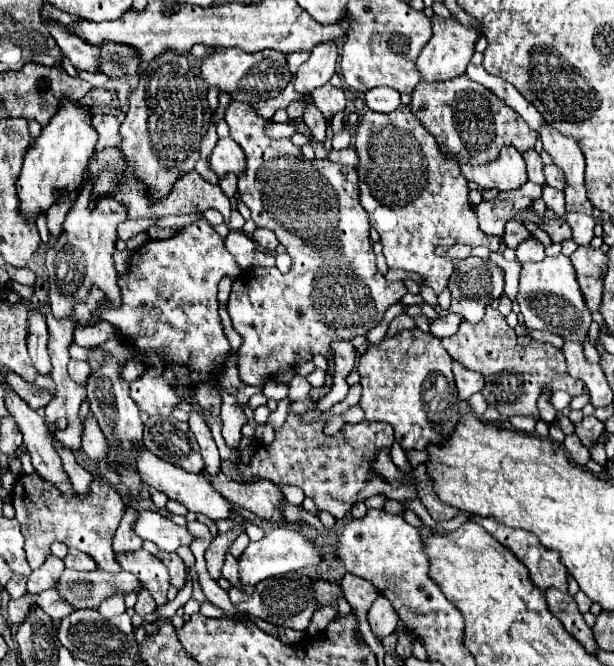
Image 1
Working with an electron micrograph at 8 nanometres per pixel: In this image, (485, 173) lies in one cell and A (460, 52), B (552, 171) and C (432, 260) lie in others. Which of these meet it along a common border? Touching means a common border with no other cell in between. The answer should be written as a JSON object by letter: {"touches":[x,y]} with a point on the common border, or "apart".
{"A":"apart","B":"apart","C":{"touches":[462,173]}}

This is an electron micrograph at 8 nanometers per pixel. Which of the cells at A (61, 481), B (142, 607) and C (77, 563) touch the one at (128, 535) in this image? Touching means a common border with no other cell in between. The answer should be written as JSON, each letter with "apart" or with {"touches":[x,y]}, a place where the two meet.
{"A":"apart","B":"apart","C":"apart"}

